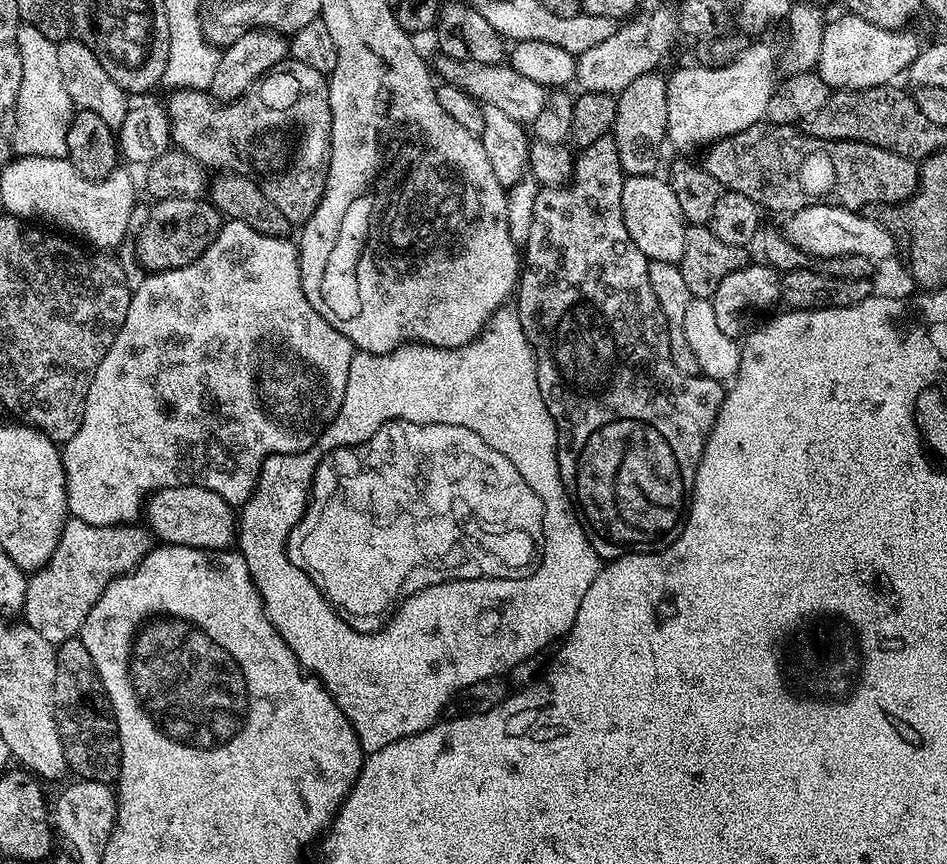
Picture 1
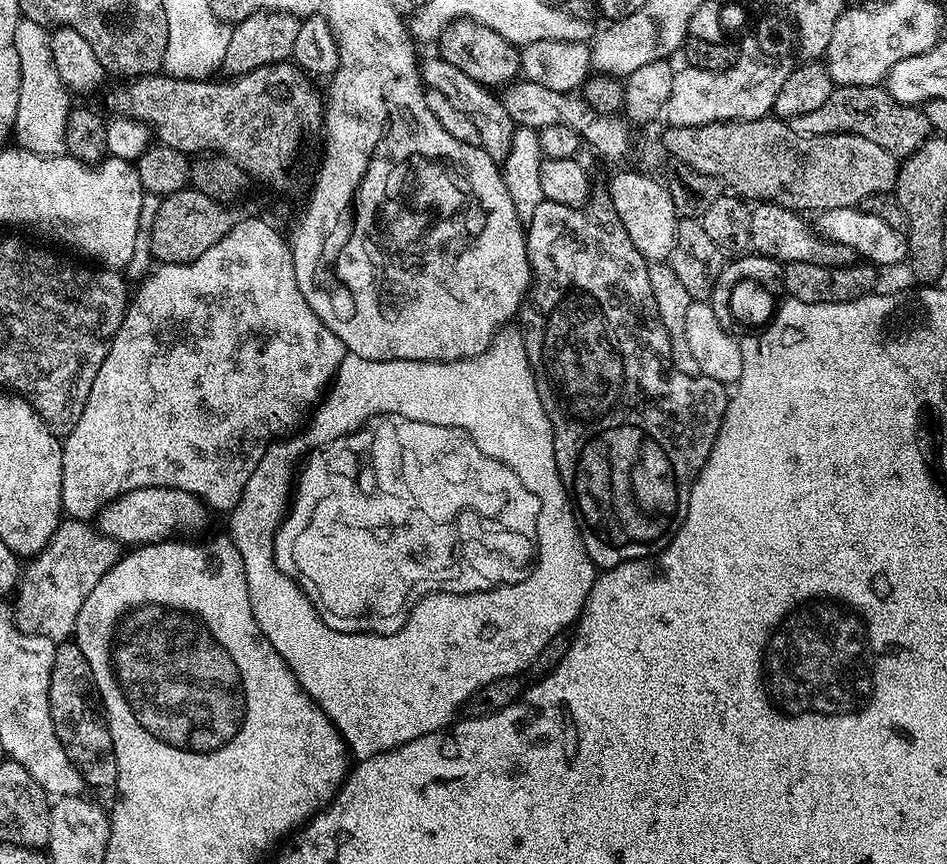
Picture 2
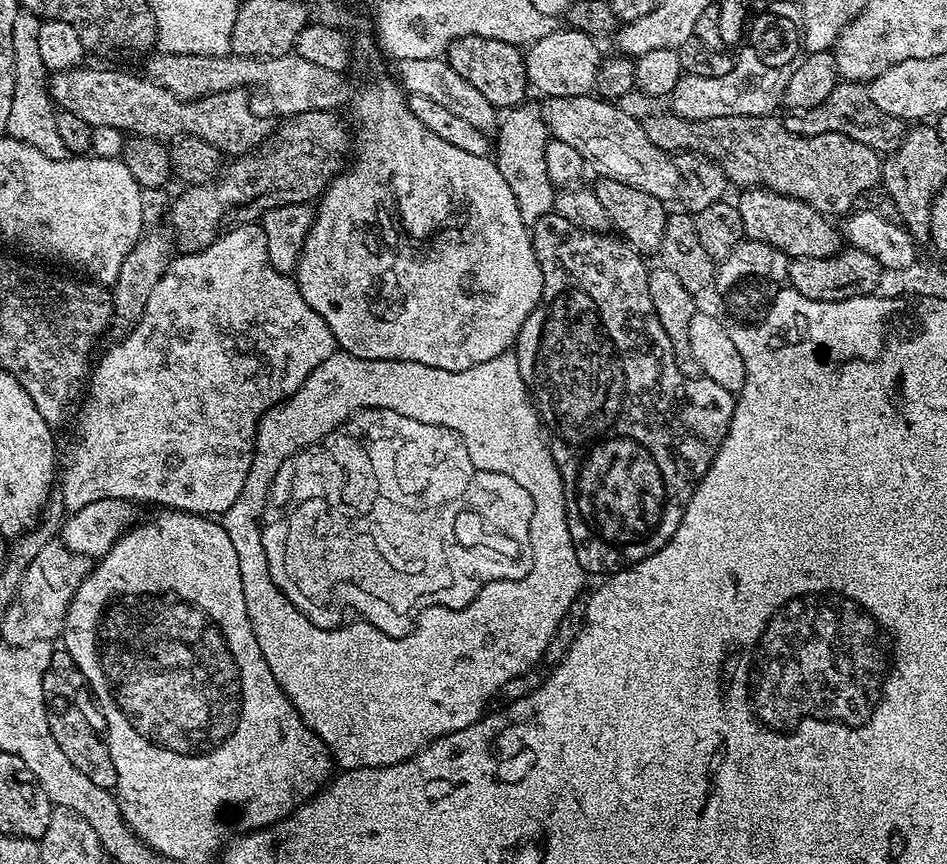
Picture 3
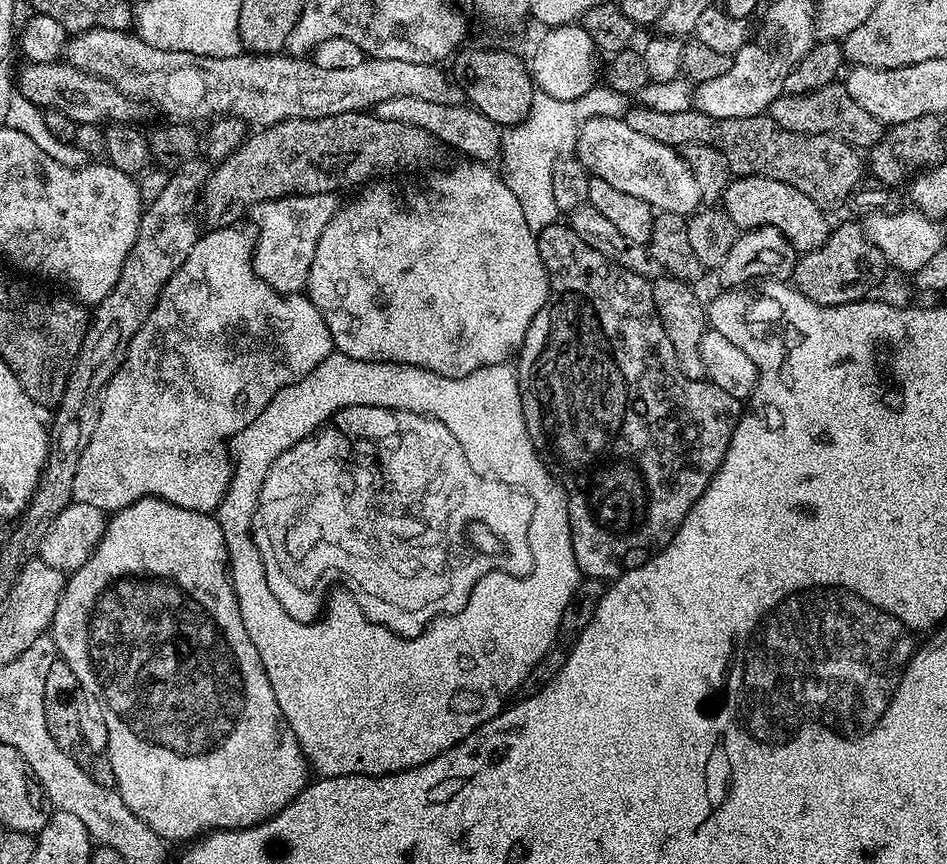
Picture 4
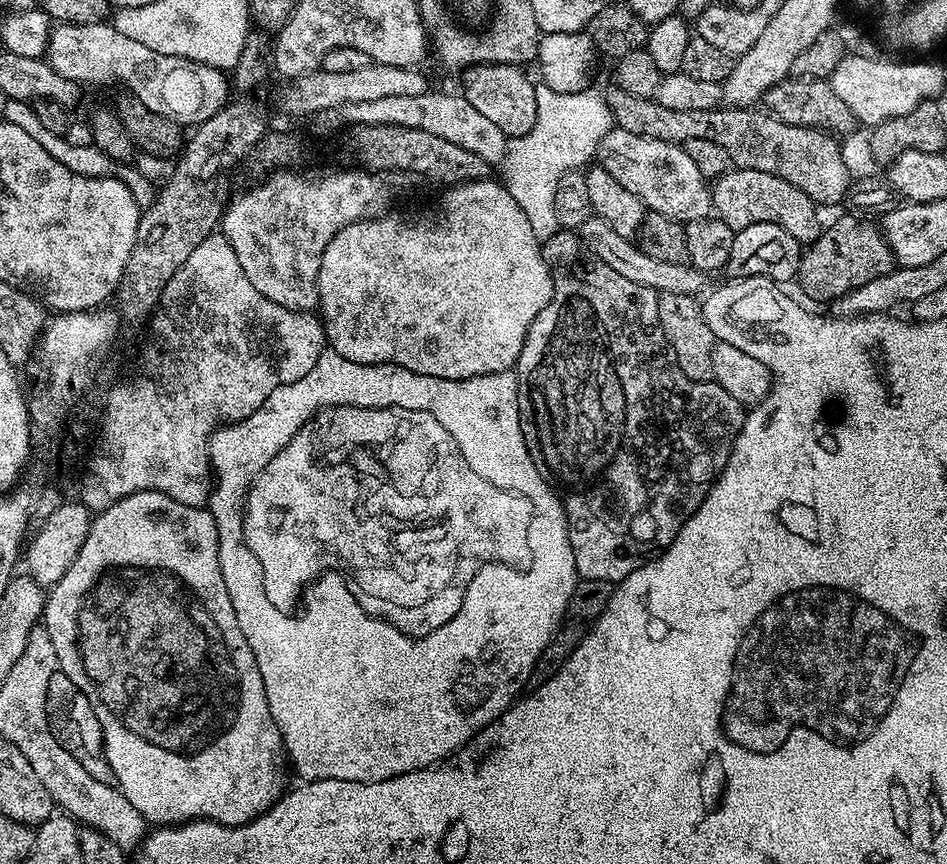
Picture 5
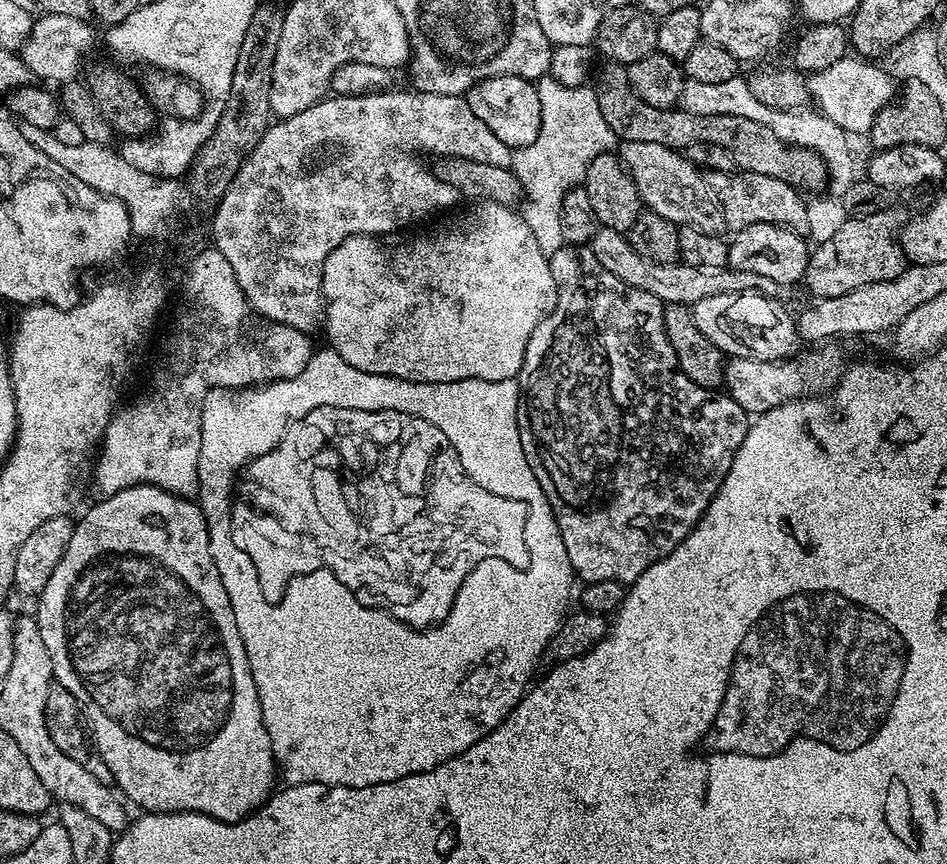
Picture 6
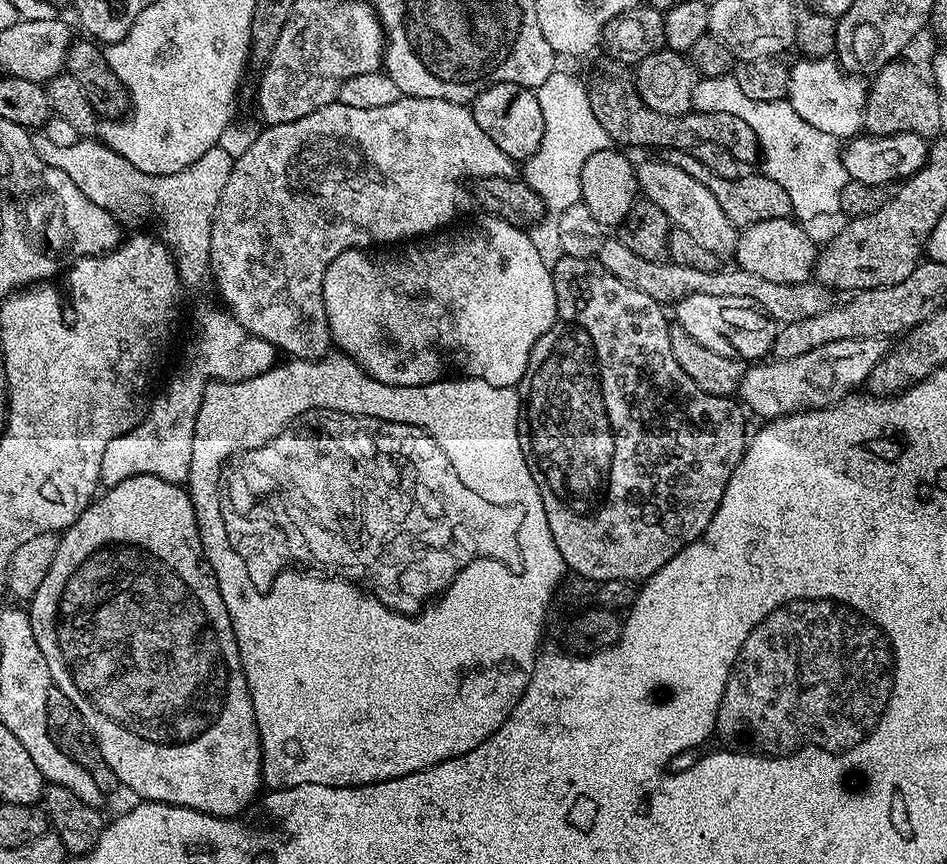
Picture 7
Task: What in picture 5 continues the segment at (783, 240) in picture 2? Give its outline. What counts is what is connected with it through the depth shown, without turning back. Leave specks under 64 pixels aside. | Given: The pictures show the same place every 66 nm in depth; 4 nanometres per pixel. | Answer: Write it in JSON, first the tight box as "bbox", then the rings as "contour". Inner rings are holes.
{"bbox":[710,167,822,246],"contour":[[[733,167],[714,181],[710,191],[715,219],[726,222],[726,226],[730,226],[735,233],[755,224],[777,224],[801,246],[807,246],[820,237],[822,223],[820,224],[820,216],[816,213],[819,212],[816,203],[802,194],[798,186],[790,186],[790,182],[774,174]]]}

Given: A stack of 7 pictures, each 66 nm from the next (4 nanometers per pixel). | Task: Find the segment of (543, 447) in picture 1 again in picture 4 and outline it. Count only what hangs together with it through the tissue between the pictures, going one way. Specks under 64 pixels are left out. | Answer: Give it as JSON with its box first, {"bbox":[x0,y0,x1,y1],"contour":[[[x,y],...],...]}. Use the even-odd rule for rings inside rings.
{"bbox":[214,350,582,777],"contour":[[[334,350],[323,364],[310,370],[308,379],[294,381],[278,392],[246,430],[232,437],[230,459],[233,463],[232,481],[228,483],[226,494],[214,515],[226,542],[228,577],[238,602],[238,614],[242,616],[246,634],[250,634],[250,642],[254,642],[254,650],[258,650],[258,658],[262,658],[266,678],[270,678],[270,690],[274,692],[284,723],[296,736],[308,757],[311,771],[317,777],[388,776],[430,762],[438,754],[459,744],[475,728],[493,720],[505,707],[507,696],[521,687],[531,668],[553,647],[552,639],[560,628],[560,619],[576,587],[582,581],[582,573],[572,549],[568,499],[559,480],[552,475],[528,437],[520,401],[520,377],[511,363],[486,366],[462,378],[446,378],[409,364],[355,360]],[[350,406],[395,408],[397,412],[431,416],[458,438],[466,462],[478,475],[487,480],[501,480],[503,484],[529,493],[534,506],[530,533],[532,571],[525,577],[508,576],[505,572],[486,574],[476,583],[462,610],[433,620],[422,635],[412,640],[395,636],[389,628],[368,620],[352,606],[337,616],[325,615],[310,624],[299,624],[290,618],[266,586],[266,570],[252,541],[250,525],[258,494],[262,482],[266,482],[270,466],[274,466],[283,452],[311,436],[335,412]]]}

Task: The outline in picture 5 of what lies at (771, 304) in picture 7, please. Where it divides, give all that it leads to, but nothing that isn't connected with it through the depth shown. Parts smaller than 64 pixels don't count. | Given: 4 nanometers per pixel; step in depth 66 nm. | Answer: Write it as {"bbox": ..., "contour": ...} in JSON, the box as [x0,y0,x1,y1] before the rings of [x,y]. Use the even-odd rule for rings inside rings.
{"bbox":[578,214,705,296],"contour":[[[595,214],[581,225],[578,235],[580,235],[581,242],[588,247],[585,249],[591,255],[595,256],[597,260],[601,260],[606,266],[610,266],[610,270],[614,270],[614,274],[622,274],[622,278],[626,278],[629,282],[638,282],[638,286],[652,288],[657,294],[669,292],[670,294],[696,296],[705,291],[705,273],[684,262],[671,264],[670,262],[655,261],[654,258],[644,254],[643,250],[629,237],[616,233],[611,226],[606,226],[606,222]]]}

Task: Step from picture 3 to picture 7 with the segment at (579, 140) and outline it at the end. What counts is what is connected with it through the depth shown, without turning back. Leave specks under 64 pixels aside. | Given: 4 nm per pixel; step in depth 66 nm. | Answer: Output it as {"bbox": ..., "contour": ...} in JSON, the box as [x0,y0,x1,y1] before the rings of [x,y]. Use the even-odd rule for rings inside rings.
{"bbox":[636,159,738,258],"contour":[[[667,159],[648,160],[636,169],[636,180],[640,184],[640,192],[643,199],[649,200],[666,214],[672,226],[686,230],[686,234],[694,234],[706,250],[710,250],[714,255],[721,258],[731,257],[736,251],[736,237],[738,229],[736,225],[726,218],[726,210],[718,206],[718,198],[698,182],[690,174],[673,164],[669,164]]]}

